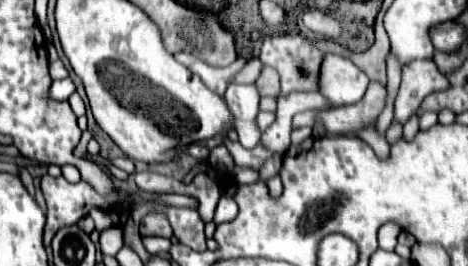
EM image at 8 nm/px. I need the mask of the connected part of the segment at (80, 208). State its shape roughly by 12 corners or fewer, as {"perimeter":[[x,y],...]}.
{"perimeter":[[42,176],[46,198],[43,243],[100,208],[122,212],[144,198],[114,188],[98,194],[86,180]]}

